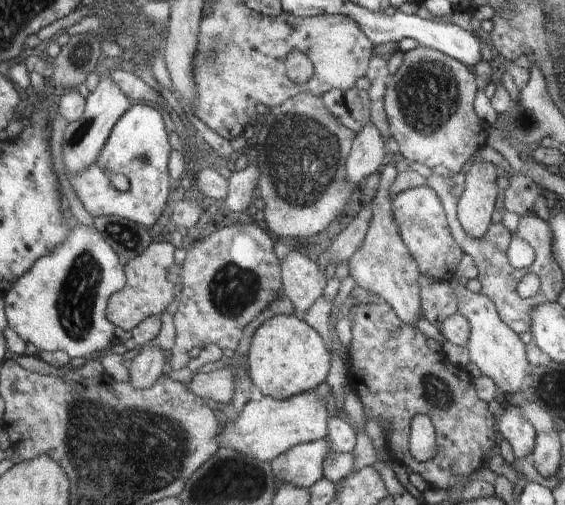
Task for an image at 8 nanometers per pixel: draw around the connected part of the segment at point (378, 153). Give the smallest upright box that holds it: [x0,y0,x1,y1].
[348,122,388,188]

